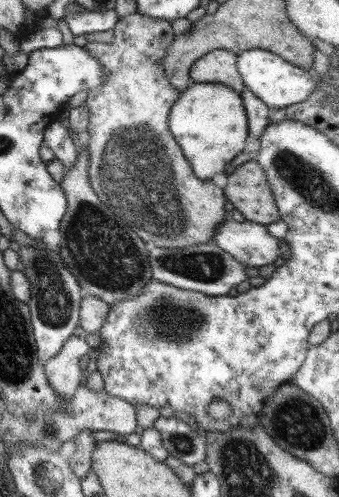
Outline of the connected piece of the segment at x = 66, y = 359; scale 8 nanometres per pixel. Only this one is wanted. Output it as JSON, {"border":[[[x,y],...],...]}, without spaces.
{"border":[[[71,334],[59,353],[46,360],[44,376],[56,397],[68,399],[77,391],[82,373],[77,361],[91,349],[84,338]]]}

